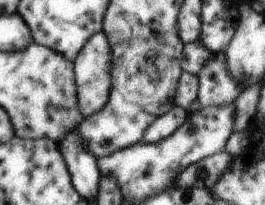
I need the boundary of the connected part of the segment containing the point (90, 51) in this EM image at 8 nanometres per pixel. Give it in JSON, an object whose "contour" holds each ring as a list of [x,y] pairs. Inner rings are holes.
{"contour":[[[99,31],[83,46],[74,60],[78,99],[82,119],[105,109],[111,93],[111,45],[106,33]]]}

